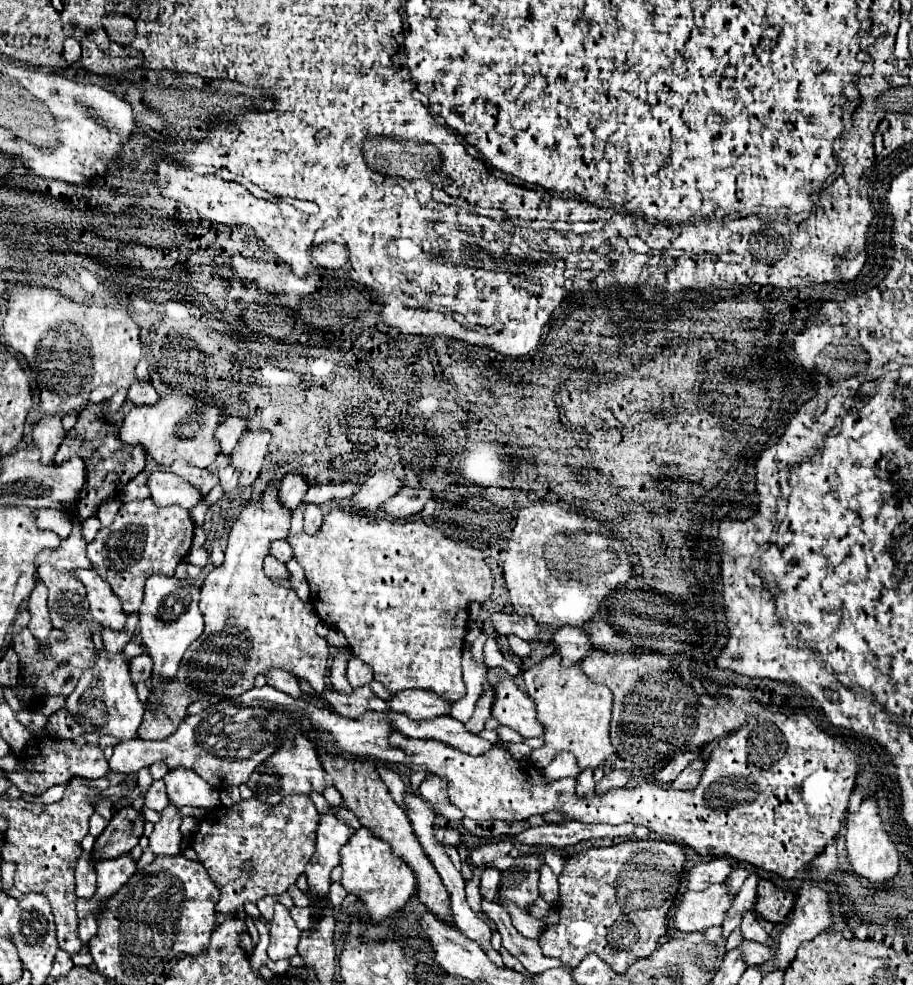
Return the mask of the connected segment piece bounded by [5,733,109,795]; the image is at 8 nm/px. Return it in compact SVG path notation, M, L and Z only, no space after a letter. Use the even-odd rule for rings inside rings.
M49 733L33 737L29 743L29 749L21 753L19 757L25 765L25 773L7 773L7 781L11 781L21 793L27 795L41 795L53 785L63 785L73 777L85 777L85 779L99 779L105 777L109 767L107 759L103 757L103 751L93 745L77 747L71 739L55 739Z

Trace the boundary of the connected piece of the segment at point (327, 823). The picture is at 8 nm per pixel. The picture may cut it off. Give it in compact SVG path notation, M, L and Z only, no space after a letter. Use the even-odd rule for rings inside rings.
M335 807L321 815L321 823L317 829L317 851L305 869L311 897L321 899L329 895L329 875L333 867L339 865L339 851L351 833L353 829L349 827L349 823L341 821L335 815Z

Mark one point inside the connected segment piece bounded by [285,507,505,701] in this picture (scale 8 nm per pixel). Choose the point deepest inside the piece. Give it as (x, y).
(400, 591)

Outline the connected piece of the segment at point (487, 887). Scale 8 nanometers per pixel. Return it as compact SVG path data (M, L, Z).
M487 867L483 871L483 877L481 877L481 895L487 899L487 901L493 901L495 899L495 893L499 891L499 879L501 879L501 871L495 869L495 867Z

